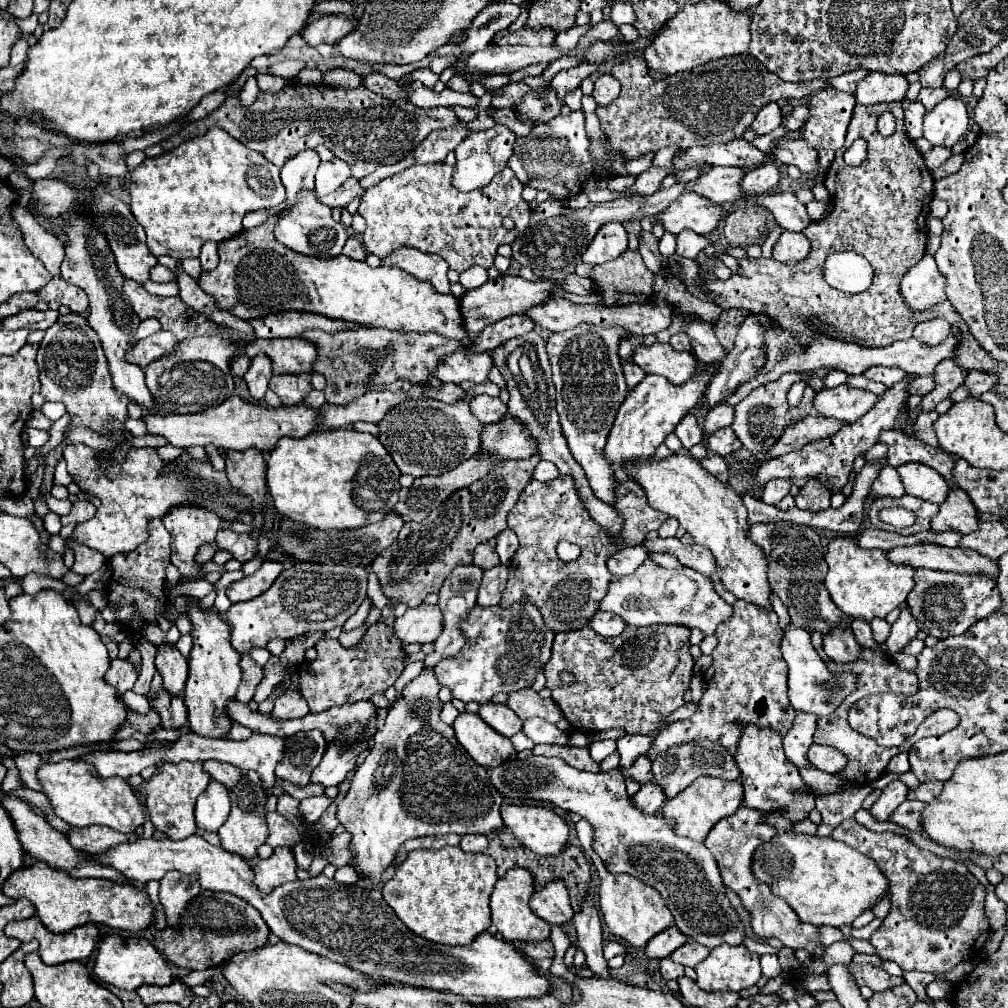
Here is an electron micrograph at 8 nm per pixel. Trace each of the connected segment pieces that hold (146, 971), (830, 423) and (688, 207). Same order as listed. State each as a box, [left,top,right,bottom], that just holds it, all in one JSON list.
[[94,935,172,991],[766,415,846,457],[658,193,722,235]]

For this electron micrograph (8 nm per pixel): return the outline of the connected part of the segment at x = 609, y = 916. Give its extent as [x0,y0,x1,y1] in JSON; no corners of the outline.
[598,867,672,949]

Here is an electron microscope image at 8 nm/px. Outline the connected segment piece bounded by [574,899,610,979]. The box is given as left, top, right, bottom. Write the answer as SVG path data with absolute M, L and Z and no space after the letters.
M586 899L586 907L582 907L582 911L574 915L574 925L578 931L578 947L584 951L588 967L596 973L596 977L608 979L610 973L608 973L606 959L602 955L600 917L590 899Z

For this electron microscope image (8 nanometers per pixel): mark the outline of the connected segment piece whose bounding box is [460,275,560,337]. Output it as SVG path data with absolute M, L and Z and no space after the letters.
M500 275L498 279L488 279L486 285L468 291L460 303L462 303L462 317L464 317L464 327L468 335L478 335L484 327L508 317L508 315L520 315L522 311L526 313L528 309L546 303L550 297L554 297L556 289L560 283L554 281L526 281L522 277L512 277L512 275Z

